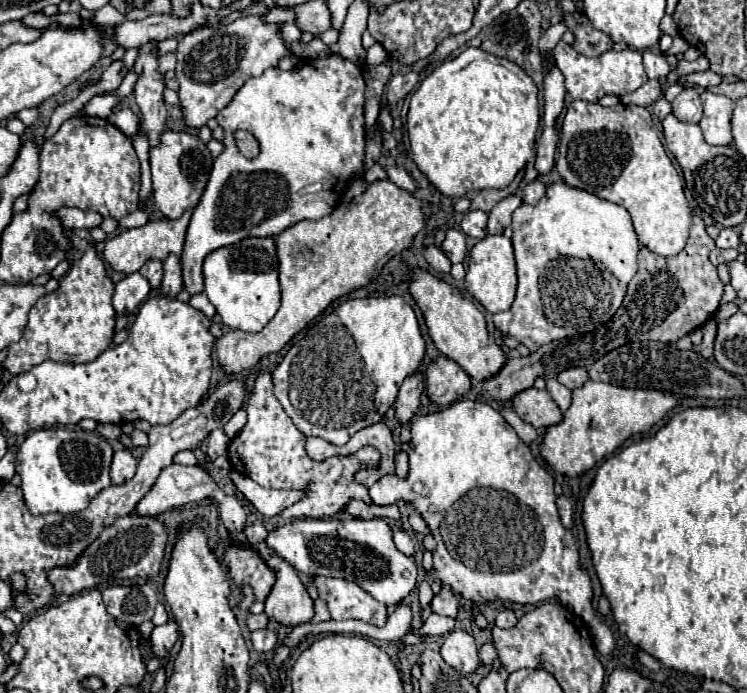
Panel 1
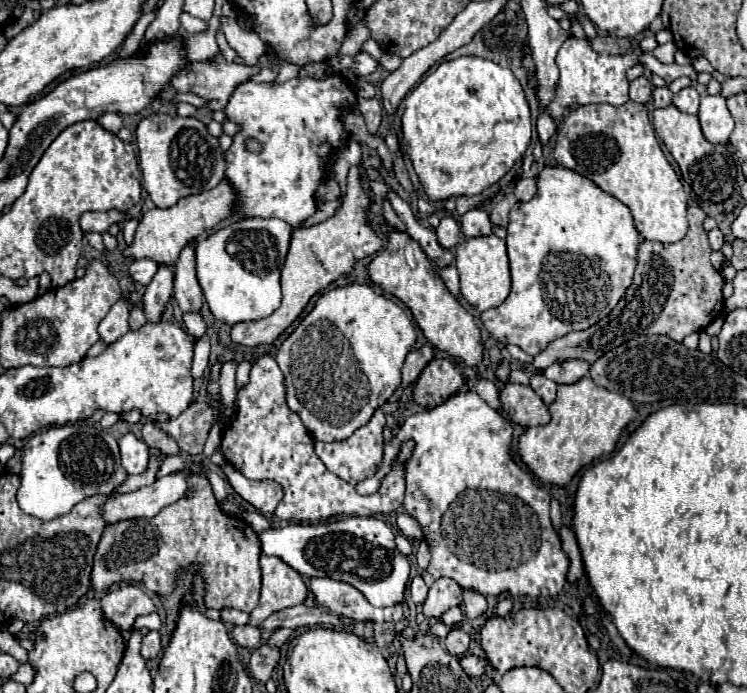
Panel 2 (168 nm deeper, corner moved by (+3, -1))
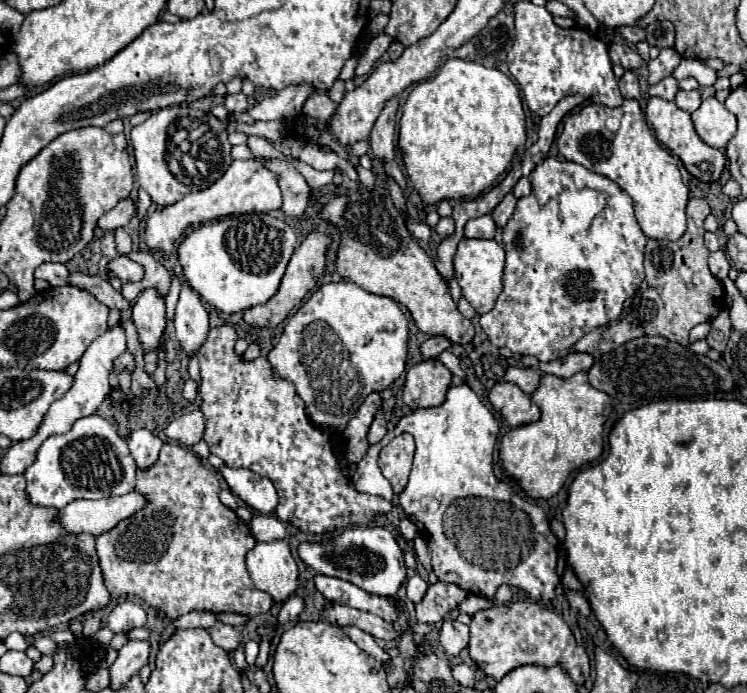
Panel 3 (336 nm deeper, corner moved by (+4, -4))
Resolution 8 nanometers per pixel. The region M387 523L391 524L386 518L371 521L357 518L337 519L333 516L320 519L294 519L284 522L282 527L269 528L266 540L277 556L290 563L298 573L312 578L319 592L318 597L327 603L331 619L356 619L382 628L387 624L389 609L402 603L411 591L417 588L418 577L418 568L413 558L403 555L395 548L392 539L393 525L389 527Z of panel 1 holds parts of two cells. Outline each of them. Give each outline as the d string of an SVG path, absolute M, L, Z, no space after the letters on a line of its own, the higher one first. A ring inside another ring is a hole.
M378 518L371 521L361 519L294 519L284 522L281 527L268 530L267 544L277 556L290 563L298 573L317 576L337 577L354 581L365 589L386 608L394 608L402 603L417 588L418 568L413 558L403 555L395 548L392 539L393 525L389 519Z
M324 576L311 580L319 592L318 597L327 603L331 619L356 619L380 628L387 624L389 609L354 581Z

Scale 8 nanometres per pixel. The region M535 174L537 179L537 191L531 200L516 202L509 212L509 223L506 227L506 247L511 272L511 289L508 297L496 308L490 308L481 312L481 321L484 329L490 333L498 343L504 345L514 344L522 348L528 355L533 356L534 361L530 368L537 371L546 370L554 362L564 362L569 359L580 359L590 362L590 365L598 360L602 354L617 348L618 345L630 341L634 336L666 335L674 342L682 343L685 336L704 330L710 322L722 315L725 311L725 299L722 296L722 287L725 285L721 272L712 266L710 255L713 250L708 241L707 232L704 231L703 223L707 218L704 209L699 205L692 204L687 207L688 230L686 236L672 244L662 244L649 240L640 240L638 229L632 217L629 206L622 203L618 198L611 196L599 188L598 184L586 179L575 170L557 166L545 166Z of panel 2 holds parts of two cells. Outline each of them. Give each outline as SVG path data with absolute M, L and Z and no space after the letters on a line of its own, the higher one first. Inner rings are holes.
M559 164L557 166L545 166L543 169L538 170L538 173L540 174L535 174L537 179L535 196L526 202L516 202L509 212L509 223L506 227L507 234L505 242L511 272L510 293L500 306L481 312L482 325L484 325L484 329L490 333L491 337L498 343L503 343L504 345L514 344L519 346L526 354L533 357L538 356L538 353L542 352L553 340L563 338L570 332L586 330L586 328L594 326L596 322L602 320L602 318L612 312L613 308L618 305L618 301L626 293L628 287L632 285L640 243L638 229L635 226L632 211L629 206L626 206L626 204L622 203L618 198L611 196L611 194L604 192L602 188L599 188L598 184L586 179L586 176L582 176L579 172L562 167Z
M692 204L687 207L689 225L682 240L672 244L640 240L632 285L612 312L586 330L570 332L563 338L553 340L533 358L530 368L534 372L543 371L554 362L569 359L586 360L592 365L602 354L637 335L666 335L674 342L682 343L685 336L700 333L722 315L725 311L725 299L722 296L725 281L710 261L713 250L703 227L706 218L704 209Z

